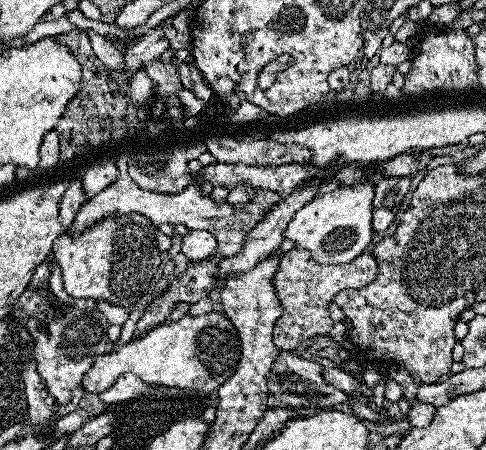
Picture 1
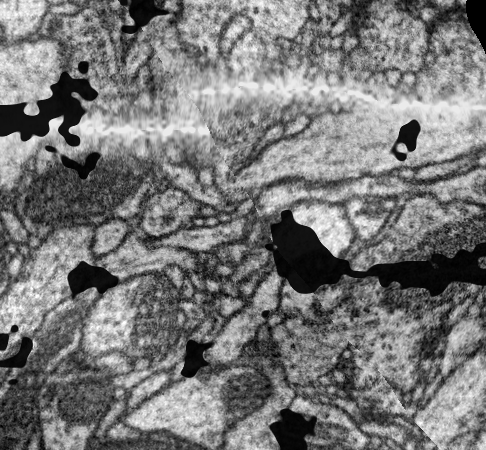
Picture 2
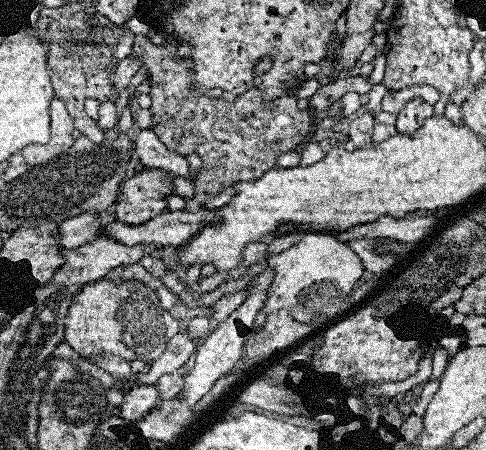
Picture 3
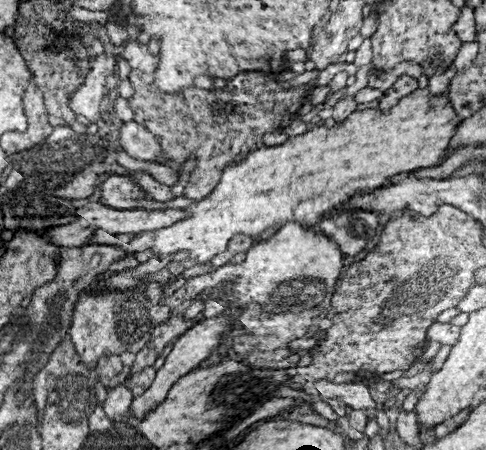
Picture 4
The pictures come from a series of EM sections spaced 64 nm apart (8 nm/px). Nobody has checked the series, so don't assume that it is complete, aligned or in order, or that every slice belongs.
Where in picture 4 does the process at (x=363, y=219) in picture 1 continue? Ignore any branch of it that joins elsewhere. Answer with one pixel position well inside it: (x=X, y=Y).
(x=288, y=278)

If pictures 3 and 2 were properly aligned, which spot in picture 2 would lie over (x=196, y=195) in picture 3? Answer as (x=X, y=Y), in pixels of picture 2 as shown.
(x=210, y=213)

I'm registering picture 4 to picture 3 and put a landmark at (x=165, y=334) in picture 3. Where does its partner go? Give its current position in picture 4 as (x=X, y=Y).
(x=150, y=325)

